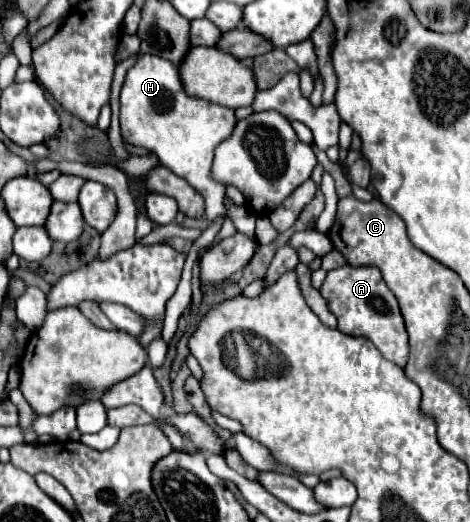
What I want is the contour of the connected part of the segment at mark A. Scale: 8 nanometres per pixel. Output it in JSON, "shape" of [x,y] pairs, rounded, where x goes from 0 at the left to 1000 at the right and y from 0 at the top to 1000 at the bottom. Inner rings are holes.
{"shape":[[[723,511],[698,519],[681,565],[694,573],[698,592],[719,611],[719,634],[749,646],[779,646],[796,665],[847,703],[860,703],[868,688],[868,642],[860,630],[860,611],[847,592],[847,577],[821,550],[804,511]]]}

